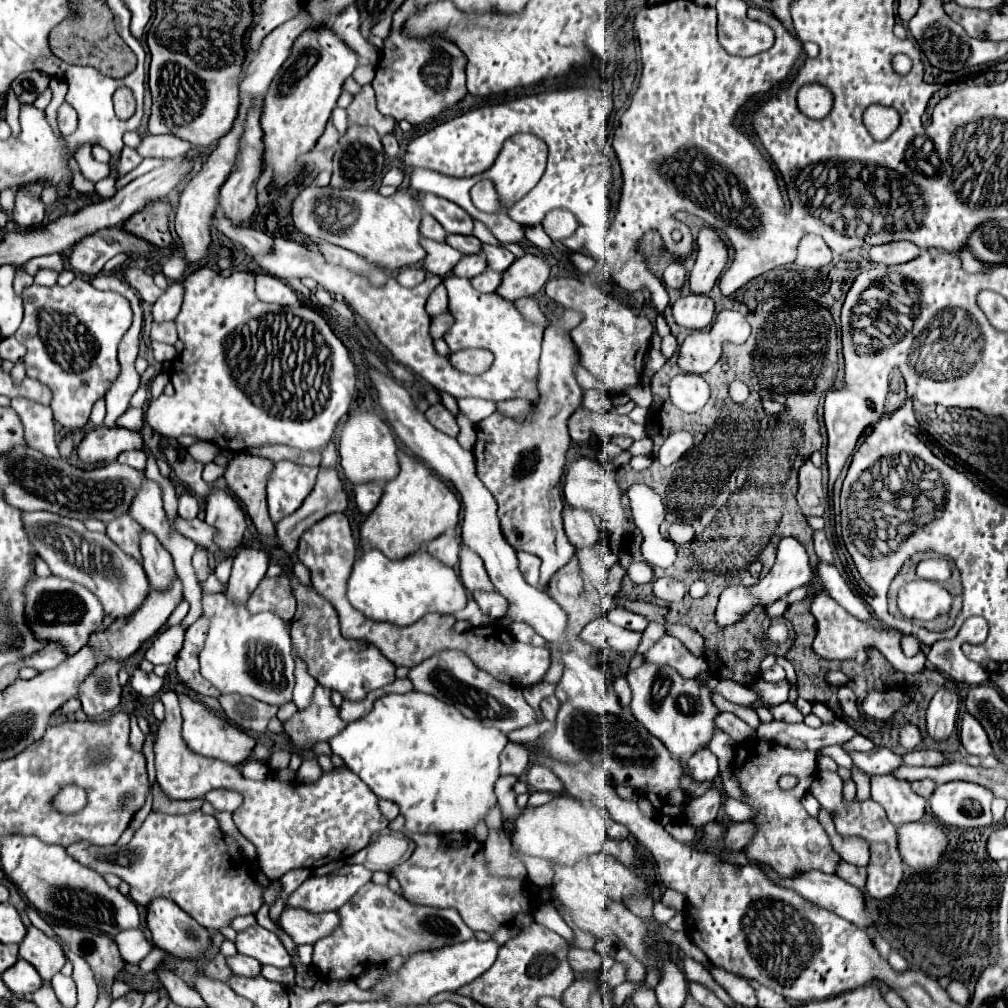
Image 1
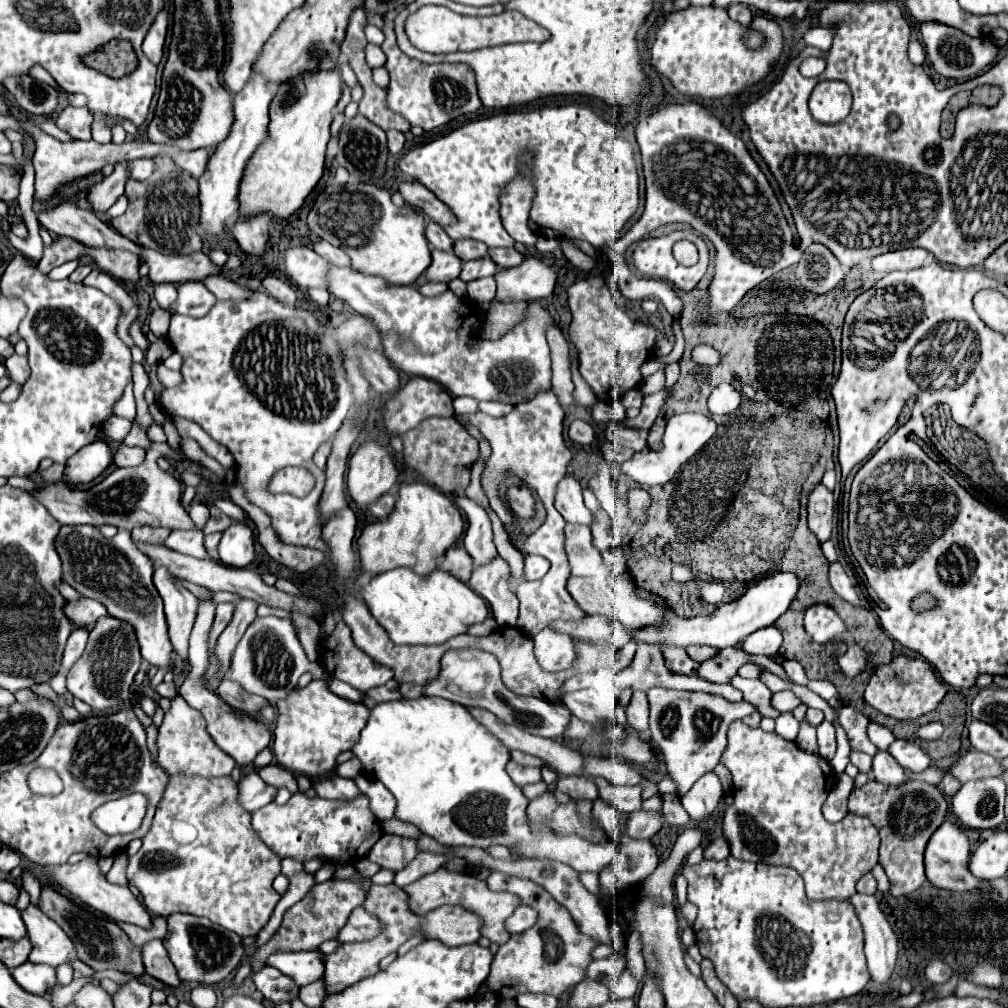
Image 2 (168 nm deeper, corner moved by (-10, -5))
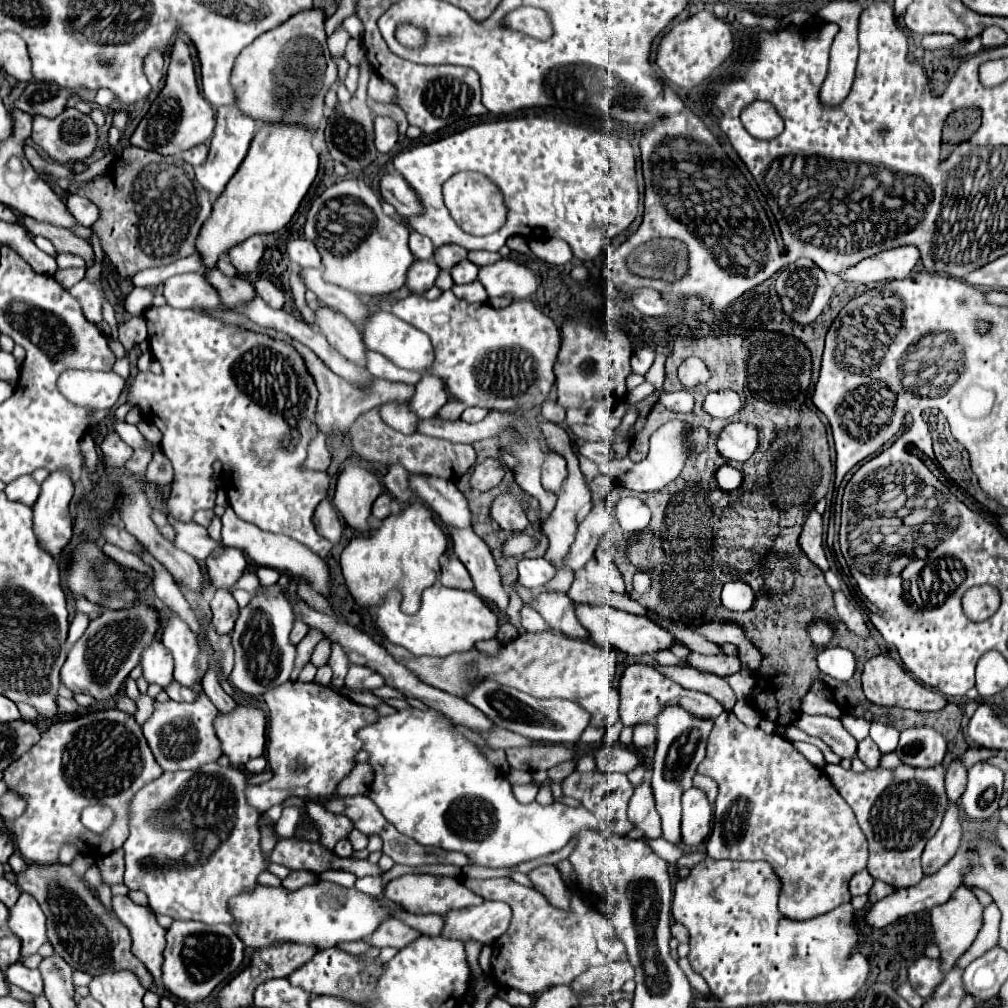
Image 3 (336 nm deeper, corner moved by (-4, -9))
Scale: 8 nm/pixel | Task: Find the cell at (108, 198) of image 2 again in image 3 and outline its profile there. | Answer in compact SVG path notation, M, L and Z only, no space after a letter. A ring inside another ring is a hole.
M70 195L68 201L66 201L66 207L78 219L78 223L82 223L84 227L92 227L98 221L96 205L82 195Z

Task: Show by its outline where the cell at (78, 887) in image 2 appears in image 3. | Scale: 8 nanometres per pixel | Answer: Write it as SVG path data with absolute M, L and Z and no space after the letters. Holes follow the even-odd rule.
M114 895L112 909L118 919L128 927L132 935L132 951L146 965L154 983L162 979L162 951L164 951L164 929L156 923L156 917L150 907L136 905L128 895Z

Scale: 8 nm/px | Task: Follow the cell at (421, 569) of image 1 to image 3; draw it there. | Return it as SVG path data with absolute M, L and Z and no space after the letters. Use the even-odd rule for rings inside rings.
M434 583L422 593L422 603L418 613L406 615L400 611L402 595L398 589L386 593L382 603L376 607L376 623L386 639L394 645L400 645L414 655L436 655L446 657L452 653L462 653L474 647L480 639L492 639L498 631L498 615L482 601L474 591L450 589L440 583Z

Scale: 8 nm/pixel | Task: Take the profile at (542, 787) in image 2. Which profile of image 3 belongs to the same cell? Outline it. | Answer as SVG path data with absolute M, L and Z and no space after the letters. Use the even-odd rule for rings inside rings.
M509 770L506 778L511 785L523 785L532 782L532 776L530 771L521 771L521 770Z

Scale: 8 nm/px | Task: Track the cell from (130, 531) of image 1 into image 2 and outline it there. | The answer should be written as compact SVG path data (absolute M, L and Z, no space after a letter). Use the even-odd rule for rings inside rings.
M136 527L136 529L132 529L134 541L164 543L168 535L170 535L170 529L166 529L166 527Z

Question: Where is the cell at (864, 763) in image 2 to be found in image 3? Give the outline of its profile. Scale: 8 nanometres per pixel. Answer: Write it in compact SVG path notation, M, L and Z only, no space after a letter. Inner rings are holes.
M802 713L794 725L798 729L802 729L804 733L822 739L826 745L830 745L834 749L836 755L846 757L846 759L854 759L854 755L856 755L854 749L858 749L858 743L844 729L840 719L826 717L826 715L806 715L806 713Z

